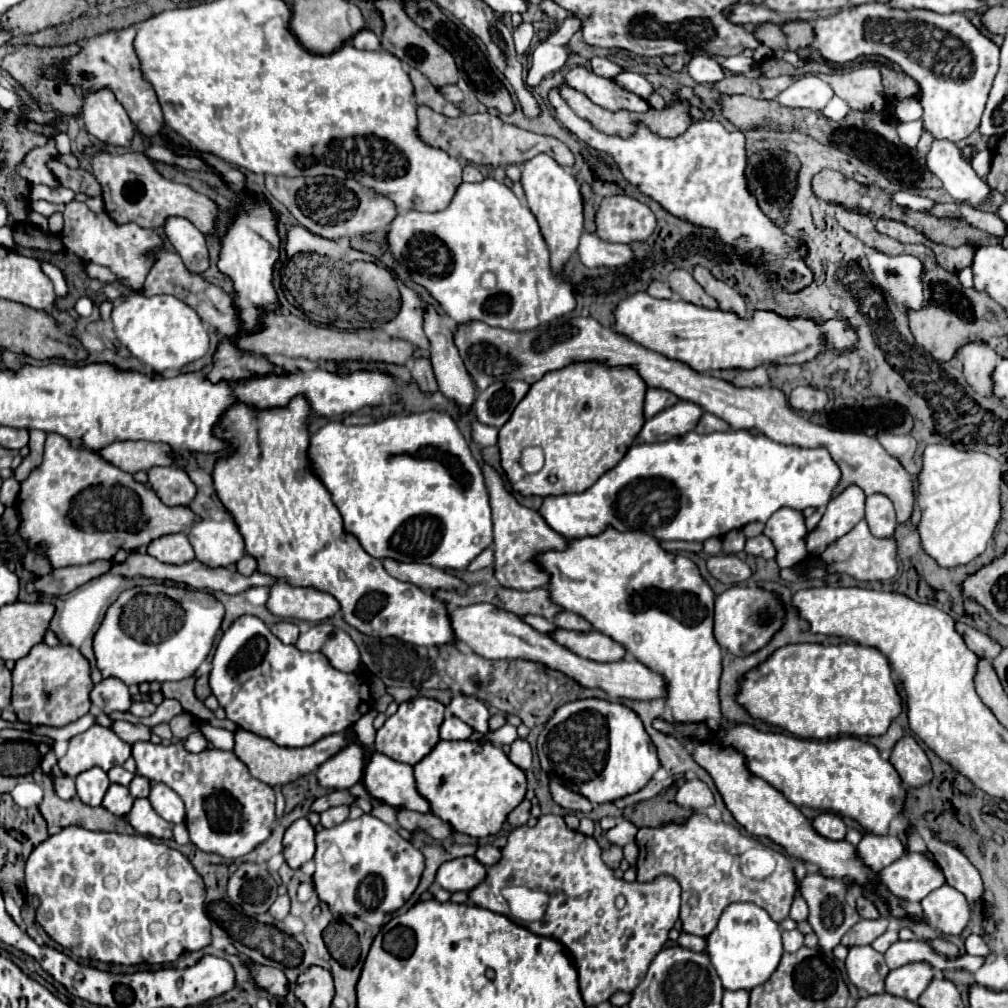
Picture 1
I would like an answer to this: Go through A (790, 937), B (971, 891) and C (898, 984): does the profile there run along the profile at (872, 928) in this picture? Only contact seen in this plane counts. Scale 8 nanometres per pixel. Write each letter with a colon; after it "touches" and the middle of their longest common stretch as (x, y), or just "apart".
A: apart
B: apart
C: apart

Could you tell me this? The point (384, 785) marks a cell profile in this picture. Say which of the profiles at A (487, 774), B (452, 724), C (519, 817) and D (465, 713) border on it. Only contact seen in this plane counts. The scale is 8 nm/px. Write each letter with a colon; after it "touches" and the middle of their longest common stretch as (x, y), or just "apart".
A: touches (417, 790)
B: apart
C: apart
D: apart

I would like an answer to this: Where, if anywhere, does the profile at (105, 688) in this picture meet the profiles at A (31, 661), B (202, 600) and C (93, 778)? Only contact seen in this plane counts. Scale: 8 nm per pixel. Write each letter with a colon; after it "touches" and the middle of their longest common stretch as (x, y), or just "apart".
A: touches (89, 697)
B: touches (118, 679)
C: apart

